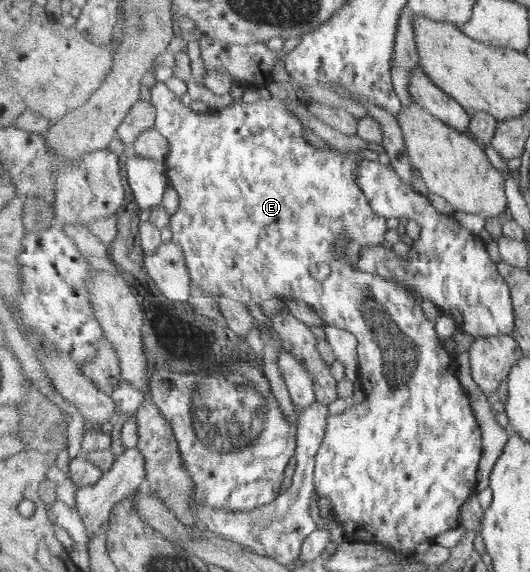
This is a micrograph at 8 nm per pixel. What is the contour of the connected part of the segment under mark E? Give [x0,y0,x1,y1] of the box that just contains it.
[151,82,483,552]

